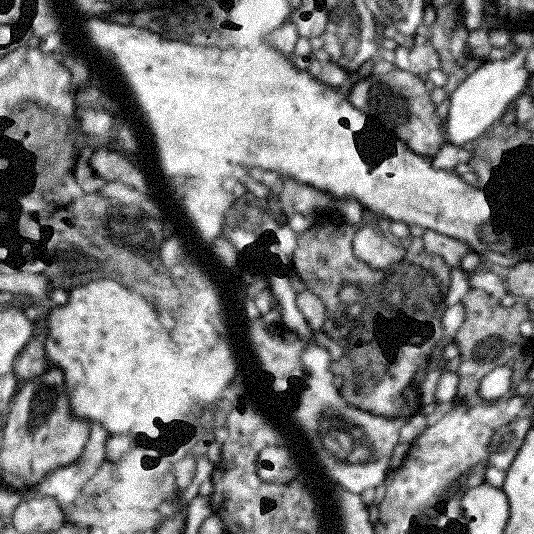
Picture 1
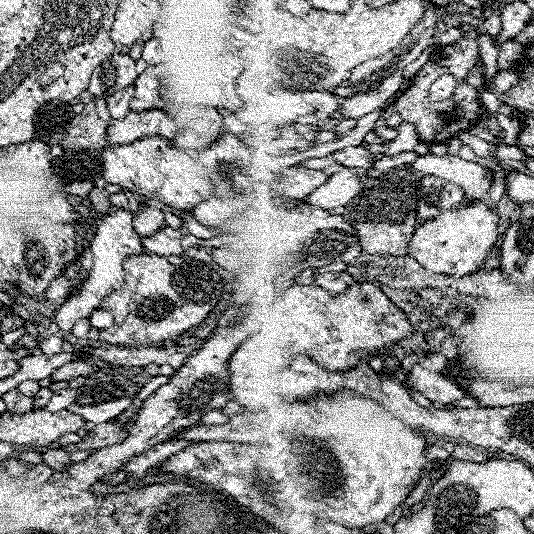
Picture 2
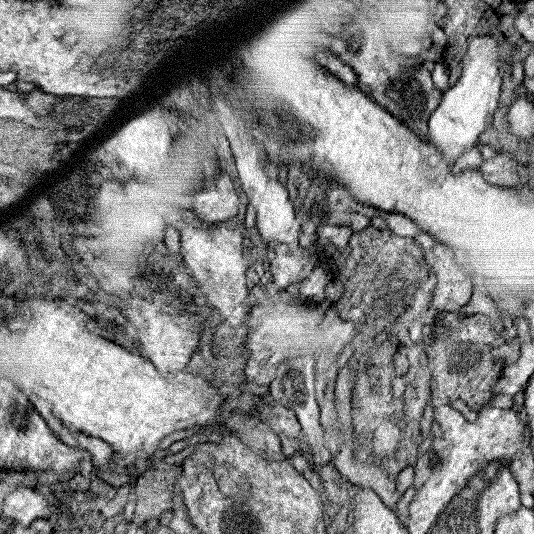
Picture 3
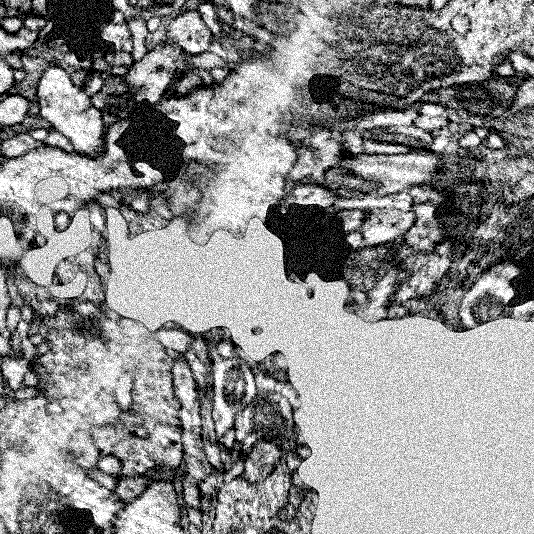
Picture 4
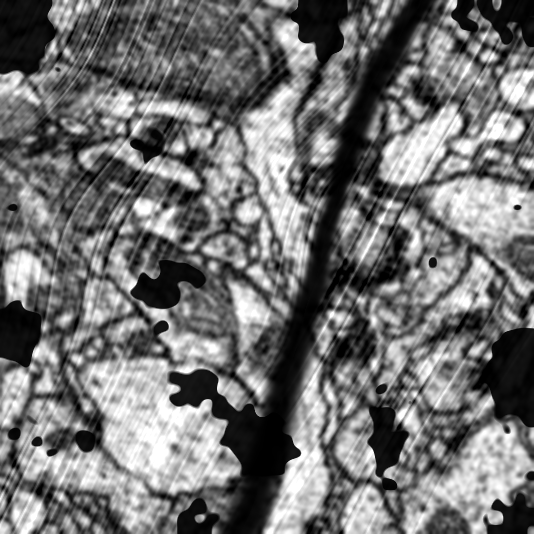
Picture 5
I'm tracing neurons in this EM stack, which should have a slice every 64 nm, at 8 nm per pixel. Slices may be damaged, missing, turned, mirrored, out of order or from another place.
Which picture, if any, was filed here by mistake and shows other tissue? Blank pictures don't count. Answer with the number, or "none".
2

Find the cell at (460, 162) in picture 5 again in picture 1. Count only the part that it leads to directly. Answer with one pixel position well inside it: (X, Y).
(450, 157)

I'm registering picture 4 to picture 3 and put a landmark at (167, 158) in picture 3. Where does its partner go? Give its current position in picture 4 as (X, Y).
(363, 177)

